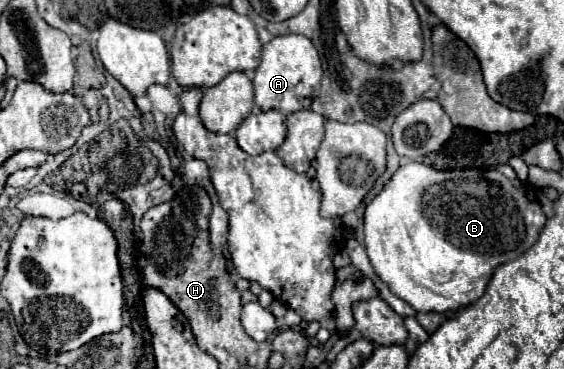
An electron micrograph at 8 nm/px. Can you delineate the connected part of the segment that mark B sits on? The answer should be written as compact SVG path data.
M409 162L401 166L367 204L363 220L369 260L375 274L389 286L389 290L417 312L447 312L479 300L491 280L493 268L519 258L531 248L547 218L529 184L517 178L509 180L495 168L437 170L423 162Z

